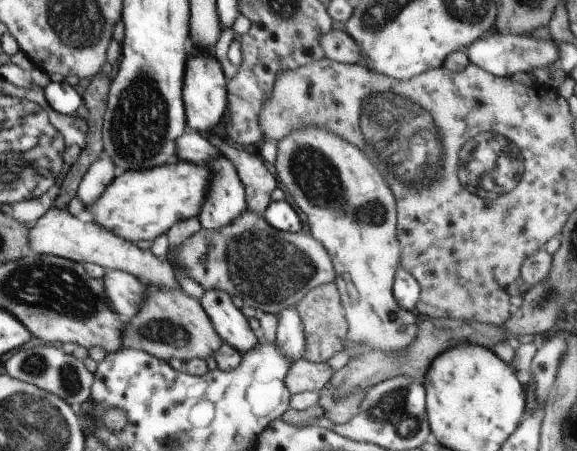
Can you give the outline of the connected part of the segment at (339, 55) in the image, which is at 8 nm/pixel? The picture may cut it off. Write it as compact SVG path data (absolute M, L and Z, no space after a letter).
M333 27L320 37L320 47L324 49L325 57L343 64L362 64L361 43L345 31L338 31Z

